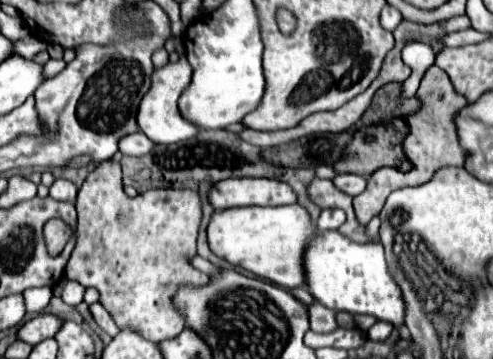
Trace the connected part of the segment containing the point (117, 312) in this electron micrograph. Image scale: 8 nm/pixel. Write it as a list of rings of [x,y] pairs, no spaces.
[[[104,161],[82,183],[76,198],[76,211],[75,229],[66,224],[57,224],[65,223],[58,218],[47,221],[43,229],[50,255],[58,255],[71,235],[76,236],[74,251],[66,265],[66,277],[76,279],[84,287],[98,289],[100,303],[106,307],[106,311],[120,329],[134,327],[144,339],[150,339],[154,343],[176,337],[184,329],[184,323],[182,313],[174,307],[174,295],[184,285],[202,287],[210,283],[210,277],[206,273],[190,265],[190,259],[196,255],[196,235],[202,217],[198,193],[190,189],[164,189],[146,191],[138,197],[128,197],[122,189],[120,165],[116,161]]]

